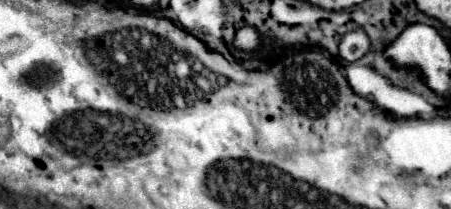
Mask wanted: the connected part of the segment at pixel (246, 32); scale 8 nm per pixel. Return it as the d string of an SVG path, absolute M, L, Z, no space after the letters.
M243 27L237 31L235 35L235 45L239 49L245 49L245 51L253 51L259 47L259 35L253 27Z

